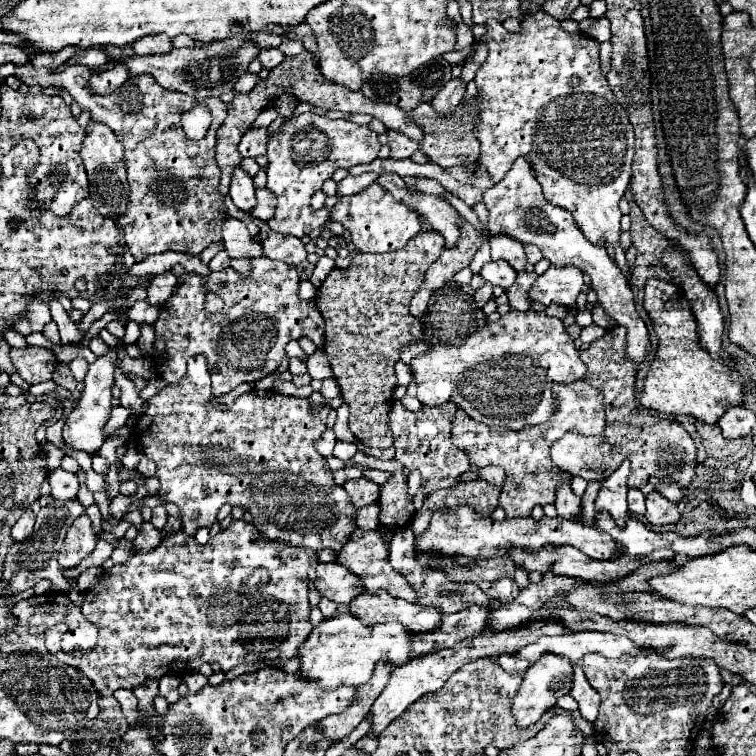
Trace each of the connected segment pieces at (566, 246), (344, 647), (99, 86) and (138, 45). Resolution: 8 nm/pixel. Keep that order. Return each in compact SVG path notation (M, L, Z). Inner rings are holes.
M518 157L512 165L512 169L506 173L502 181L498 181L494 187L490 187L484 193L484 205L490 211L488 217L488 233L494 235L508 235L512 239L518 239L520 243L532 243L536 245L542 255L556 267L574 265L584 275L590 277L590 287L598 295L598 303L602 309L622 327L626 327L626 359L630 359L636 367L640 367L650 353L650 335L646 329L646 323L640 319L640 315L634 309L634 299L628 281L624 279L622 271L616 267L616 263L610 259L604 247L598 247L590 243L584 233L576 227L572 215L564 211L562 207L556 207L548 203L542 195L540 183L536 183L536 171L532 163L528 163L526 157Z
M350 613L322 621L312 629L304 647L300 647L302 677L322 683L324 689L340 685L364 685L380 659L388 659L392 667L404 667L412 659L412 637L410 629L404 629L402 623L384 623L384 625L362 625Z
M116 63L112 69L106 69L106 71L100 71L100 73L94 71L92 77L90 77L90 87L92 87L92 91L96 91L100 95L108 95L116 87L120 87L128 77L130 77L128 67L122 65L122 63Z
M148 35L144 39L138 39L132 43L132 49L136 55L158 55L158 53L170 53L172 41L168 35Z

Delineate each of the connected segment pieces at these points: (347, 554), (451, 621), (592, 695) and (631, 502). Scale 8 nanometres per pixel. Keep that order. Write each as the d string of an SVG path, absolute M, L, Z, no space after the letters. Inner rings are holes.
M354 527L354 531L350 533L346 545L338 551L338 559L344 567L348 567L354 575L360 575L366 591L370 593L376 593L376 591L386 591L388 595L396 597L396 599L404 599L404 601L410 601L410 603L416 603L420 597L418 597L418 591L408 583L406 575L398 573L392 569L390 565L390 549L388 549L388 543L382 539L382 533L378 529L374 531L366 531L362 527Z
M470 605L452 615L444 615L444 619L436 631L416 635L416 643L414 643L416 655L414 657L428 655L428 653L440 651L444 647L454 647L464 637L480 635L488 627L490 611L492 611L490 607Z
M574 665L574 681L572 681L572 689L570 695L578 701L578 709L582 713L584 719L588 719L590 723L596 721L598 717L598 705L600 705L600 695L590 687L590 683L584 677L584 671L580 665Z
M630 489L628 491L628 509L634 513L634 515L644 515L646 507L644 507L644 493L638 491L638 489Z

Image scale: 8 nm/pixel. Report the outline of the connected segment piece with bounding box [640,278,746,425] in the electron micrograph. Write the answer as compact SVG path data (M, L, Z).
M648 279L644 289L644 309L648 311L660 341L640 393L640 403L644 407L660 413L684 413L706 425L716 425L730 407L742 405L746 387L740 373L712 359L710 353L702 349L690 301L678 285L662 279Z

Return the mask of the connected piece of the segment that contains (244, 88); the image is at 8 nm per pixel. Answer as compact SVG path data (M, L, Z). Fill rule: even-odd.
M246 73L244 77L240 77L238 81L236 81L236 85L234 85L234 89L238 91L238 93L248 93L248 91L252 91L254 89L254 85L260 81L260 77L258 75L254 75L254 73Z

